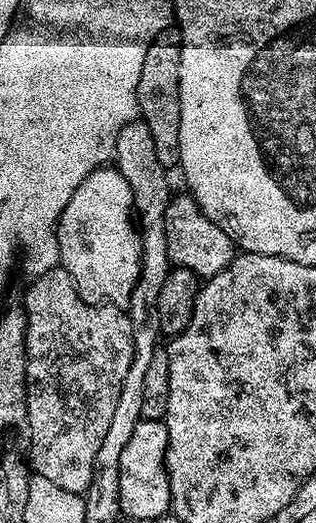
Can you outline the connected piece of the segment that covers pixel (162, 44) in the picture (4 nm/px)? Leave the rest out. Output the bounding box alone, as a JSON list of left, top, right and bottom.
[137,26,181,170]

